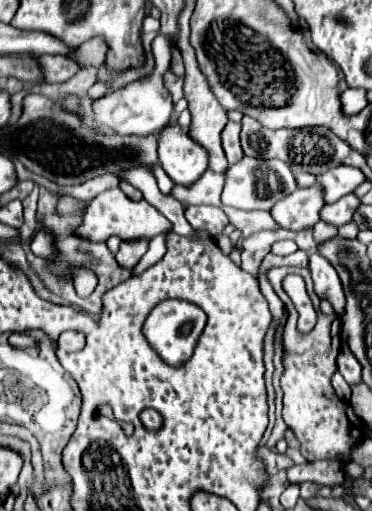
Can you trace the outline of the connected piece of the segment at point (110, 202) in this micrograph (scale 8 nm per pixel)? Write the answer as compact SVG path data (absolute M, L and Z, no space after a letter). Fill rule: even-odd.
M115 187L97 195L89 203L81 225L75 227L75 235L93 243L105 243L113 235L117 235L121 241L135 241L135 239L153 239L155 235L169 232L171 229L173 229L171 221L163 217L153 205L149 205L147 201L131 201L119 187Z

